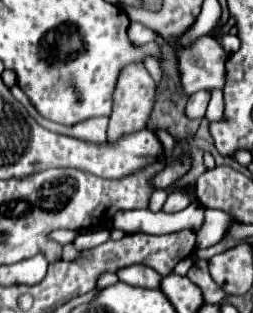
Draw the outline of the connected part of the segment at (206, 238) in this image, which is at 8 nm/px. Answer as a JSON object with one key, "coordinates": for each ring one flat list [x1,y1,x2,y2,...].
{"coordinates":[[204,209,204,223,196,231,196,245,200,249,216,245,218,241,222,241,226,237,226,233,234,221,236,219,230,213,224,213,218,209]]}

